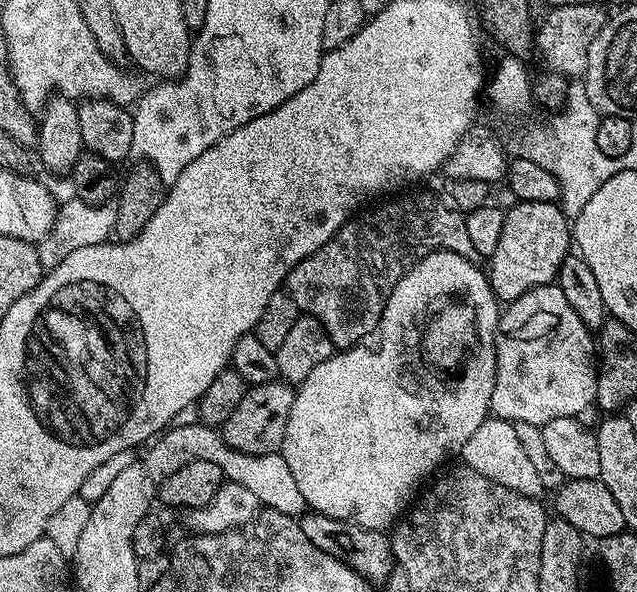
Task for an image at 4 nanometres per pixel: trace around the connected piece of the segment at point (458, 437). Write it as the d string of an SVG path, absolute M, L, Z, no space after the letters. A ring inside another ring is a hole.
M437 250L424 256L398 281L396 288L392 288L392 296L388 296L388 304L384 308L376 331L377 337L382 337L378 342L378 350L365 350L367 347L359 344L351 349L335 352L331 358L324 360L324 364L312 368L312 373L303 382L297 383L292 416L288 416L288 428L284 432L284 444L280 452L284 460L288 460L288 468L292 468L292 476L296 479L296 484L300 487L300 492L311 511L332 516L336 520L351 522L369 530L385 531L393 527L403 511L411 505L415 497L414 489L418 485L421 487L431 477L429 474L449 454L457 455L462 446L468 444L472 432L476 432L476 428L480 428L480 424L484 424L484 420L491 417L490 401L496 380L494 337L498 331L500 303L494 296L493 288L490 287L487 271L474 265L478 264L451 250Z

